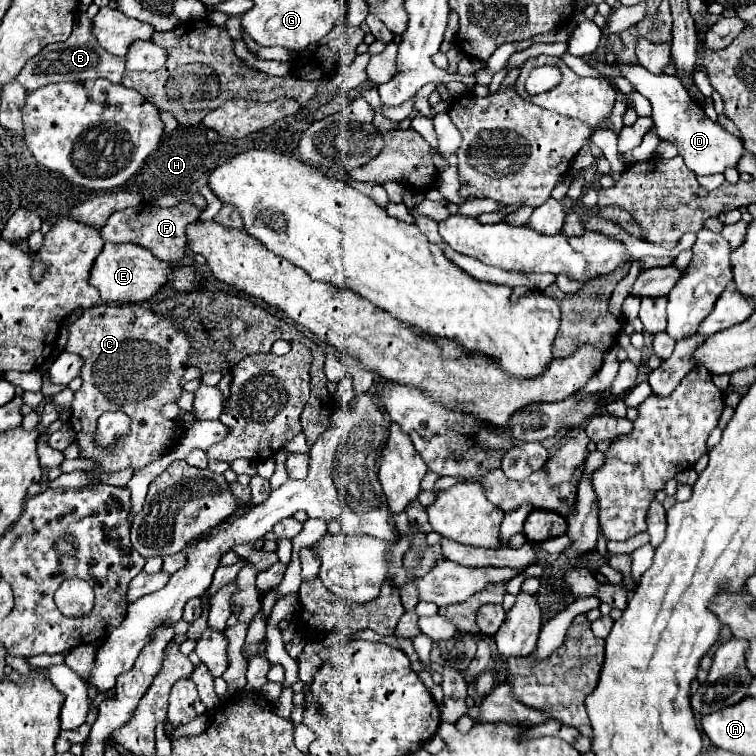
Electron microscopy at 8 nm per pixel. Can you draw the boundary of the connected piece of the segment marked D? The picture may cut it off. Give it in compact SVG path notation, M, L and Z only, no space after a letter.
M615 63L625 79L651 101L653 105L653 123L657 129L657 135L667 141L675 141L679 145L679 155L685 159L687 167L695 171L697 175L707 175L707 173L723 173L725 167L735 167L741 153L743 153L743 143L739 137L723 131L723 127L715 121L711 121L703 107L699 107L685 87L677 81L673 75L653 75L641 65L619 65Z

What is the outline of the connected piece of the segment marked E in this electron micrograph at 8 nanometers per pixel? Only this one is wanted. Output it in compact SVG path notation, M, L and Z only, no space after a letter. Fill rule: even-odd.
M105 243L101 255L97 255L91 271L89 283L99 289L101 299L107 303L141 303L153 293L171 285L175 291L191 291L201 281L201 275L193 267L171 267L169 263L151 255L151 251L137 247L135 243Z

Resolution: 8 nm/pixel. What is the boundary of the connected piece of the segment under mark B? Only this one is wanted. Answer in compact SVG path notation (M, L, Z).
M81 11L73 23L73 33L63 43L53 43L43 47L33 59L27 61L23 71L17 75L17 81L27 89L35 91L49 83L61 83L61 81L87 81L87 79L99 79L105 77L111 83L121 83L121 75L125 73L125 57L115 57L101 49L97 39L91 35L89 17L85 11Z

